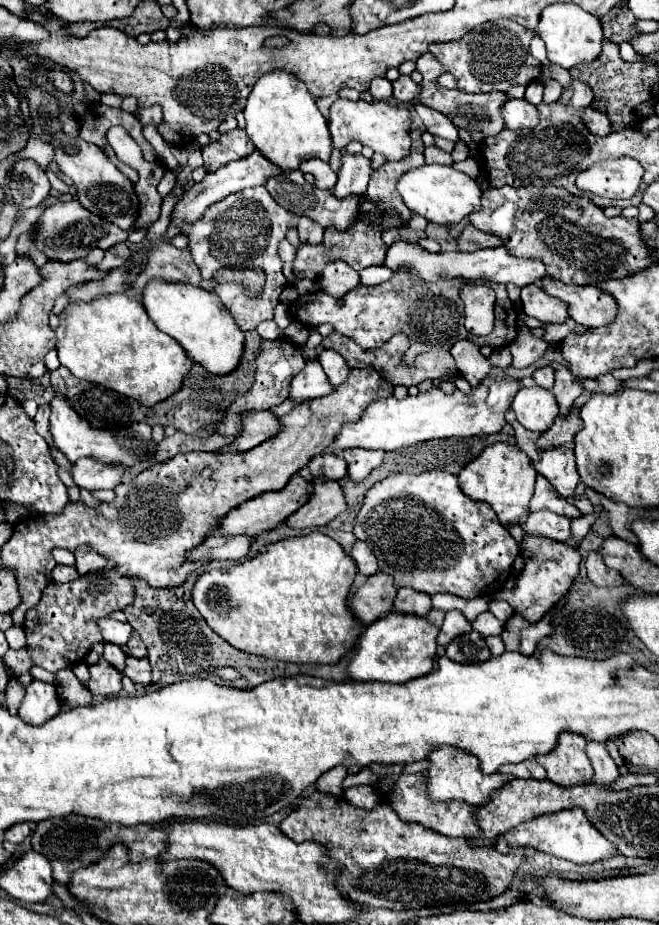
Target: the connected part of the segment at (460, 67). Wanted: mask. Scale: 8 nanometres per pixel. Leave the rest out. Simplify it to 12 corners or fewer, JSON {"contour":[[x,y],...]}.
{"contour":[[512,20],[480,24],[430,44],[462,92],[534,82],[532,30]]}

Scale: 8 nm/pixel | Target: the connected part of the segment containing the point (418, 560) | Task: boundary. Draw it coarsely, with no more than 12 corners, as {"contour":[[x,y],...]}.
{"contour":[[398,472],[352,532],[398,586],[490,596],[518,558],[490,504]]}

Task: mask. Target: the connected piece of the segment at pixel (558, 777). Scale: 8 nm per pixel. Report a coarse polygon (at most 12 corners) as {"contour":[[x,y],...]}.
{"contour":[[562,732],[554,752],[536,756],[558,786],[592,782],[586,740]]}

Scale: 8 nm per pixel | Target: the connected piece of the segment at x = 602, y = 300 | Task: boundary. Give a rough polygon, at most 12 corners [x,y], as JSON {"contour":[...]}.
{"contour":[[542,278],[544,292],[568,302],[586,328],[608,326],[616,300],[598,286]]}

